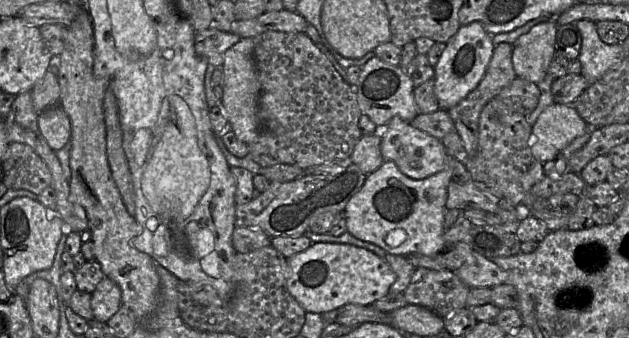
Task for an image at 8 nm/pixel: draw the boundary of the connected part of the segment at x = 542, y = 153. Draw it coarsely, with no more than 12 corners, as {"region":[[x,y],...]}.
{"region":[[553,103],[532,126],[530,149],[553,159],[589,125],[571,105]]}

